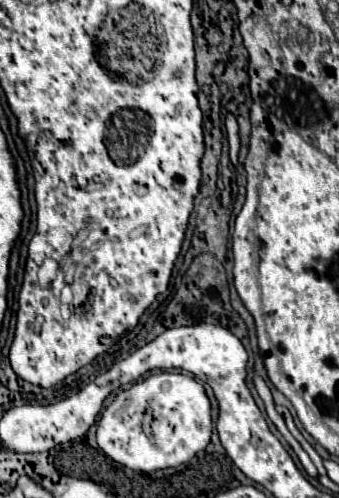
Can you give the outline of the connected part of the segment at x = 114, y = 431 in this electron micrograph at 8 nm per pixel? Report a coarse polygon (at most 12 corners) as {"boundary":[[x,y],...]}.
{"boundary":[[159,372],[105,408],[97,444],[155,472],[211,442],[211,402]]}

